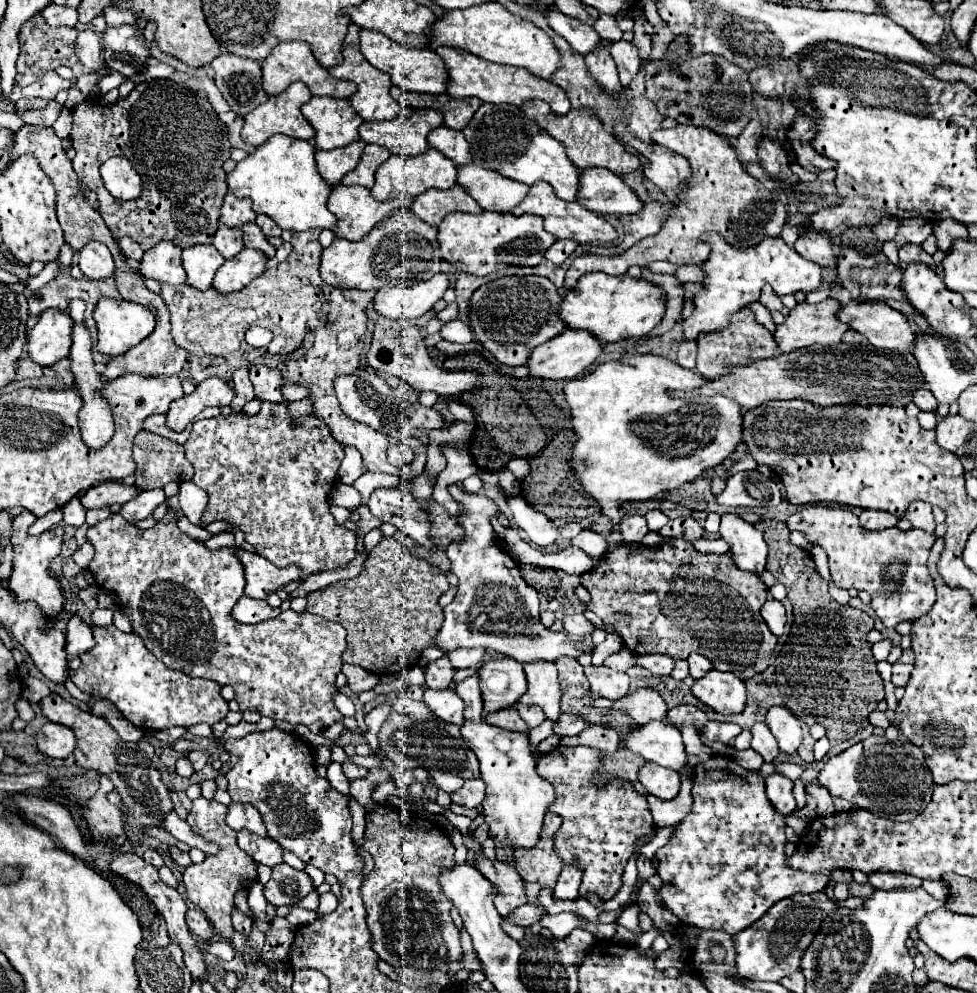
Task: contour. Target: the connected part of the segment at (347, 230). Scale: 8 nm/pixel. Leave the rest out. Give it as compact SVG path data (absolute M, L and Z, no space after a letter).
M338 183L334 185L332 195L328 197L328 211L332 211L338 219L336 227L332 227L332 233L348 241L360 241L390 211L410 205L412 197L398 197L380 203L370 195L366 187L346 187Z

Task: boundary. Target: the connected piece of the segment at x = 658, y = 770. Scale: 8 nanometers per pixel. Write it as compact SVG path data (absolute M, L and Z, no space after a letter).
M646 763L640 771L640 783L658 799L670 801L678 795L680 775L672 769L664 769L656 763Z

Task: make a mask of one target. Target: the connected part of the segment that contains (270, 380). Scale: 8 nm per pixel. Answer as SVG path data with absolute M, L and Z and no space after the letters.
M254 365L248 369L250 371L250 381L254 387L254 395L260 401L270 401L270 403L282 403L282 393L280 387L284 385L280 371L268 369L264 365Z

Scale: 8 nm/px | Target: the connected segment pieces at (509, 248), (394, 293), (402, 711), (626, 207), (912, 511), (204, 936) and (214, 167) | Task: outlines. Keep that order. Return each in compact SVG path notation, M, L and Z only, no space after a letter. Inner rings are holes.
M448 213L438 225L438 243L442 259L458 265L464 273L486 275L498 267L510 265L538 265L544 251L556 241L554 235L544 231L538 215L512 215L512 213Z
M438 273L430 281L412 287L382 287L376 291L374 309L386 319L418 319L442 299L448 289L448 275Z
M406 695L394 701L392 713L386 717L382 729L378 731L378 745L388 759L392 759L398 767L404 769L424 767L428 771L456 773L462 779L480 777L478 759L462 739L460 725L452 725L452 723L444 723L442 719L436 719L436 715L428 711L428 705L424 701L412 701Z
M584 169L576 201L600 215L630 215L642 209L636 193L612 171Z
M914 501L906 513L906 517L912 527L916 529L924 529L924 531L930 531L936 538L934 533L936 529L936 523L934 523L934 517L932 517L932 505L930 503L924 503L924 501Z
M188 911L186 923L188 923L188 929L194 935L198 935L202 941L210 941L212 939L214 929L210 927L210 923L208 923L208 919L206 919L204 913L200 913L200 911Z
M156 79L148 83L140 83L128 95L128 99L118 101L114 105L100 105L98 97L90 97L74 109L74 129L70 133L72 147L76 149L76 157L72 159L74 171L78 177L96 191L102 219L112 231L116 239L132 237L144 251L156 247L160 241L172 241L180 249L212 243L212 237L218 229L220 207L226 195L224 169L222 163L230 159L230 141L226 125L218 119L206 95L198 95L186 89L182 83L174 83L170 79ZM122 155L126 157L142 179L142 195L134 201L118 201L114 199L100 177L100 165L108 157Z

